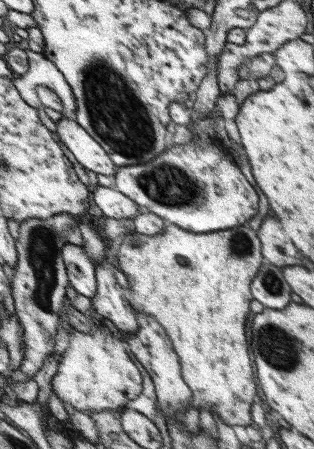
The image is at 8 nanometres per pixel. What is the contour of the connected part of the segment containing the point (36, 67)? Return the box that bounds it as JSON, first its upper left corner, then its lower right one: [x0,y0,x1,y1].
[19,50,78,120]

